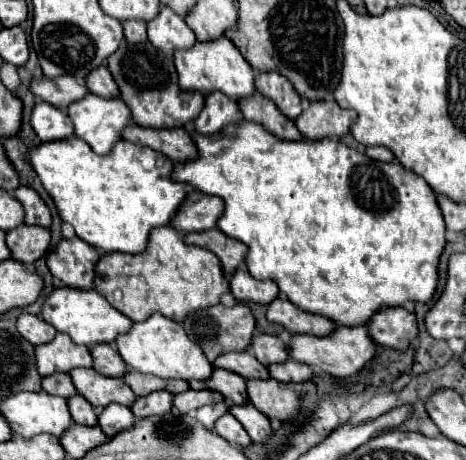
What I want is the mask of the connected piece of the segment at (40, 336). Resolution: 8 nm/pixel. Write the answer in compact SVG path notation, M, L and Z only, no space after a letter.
M22 313L16 319L16 329L32 345L38 345L38 343L42 345L42 343L54 339L54 335L56 335L56 329L50 329L50 325L46 325L46 321L42 321L38 315L30 315L30 313Z

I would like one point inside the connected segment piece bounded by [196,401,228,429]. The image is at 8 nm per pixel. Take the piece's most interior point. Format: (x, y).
(208, 414)

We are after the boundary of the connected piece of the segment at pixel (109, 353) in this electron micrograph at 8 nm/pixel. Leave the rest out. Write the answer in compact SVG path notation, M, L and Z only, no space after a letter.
M98 343L90 349L90 355L94 359L94 371L106 375L106 377L124 377L128 371L126 363L118 357L118 351L110 347L108 343Z

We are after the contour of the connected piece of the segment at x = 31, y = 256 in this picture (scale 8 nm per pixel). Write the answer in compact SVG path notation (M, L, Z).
M20 225L6 233L6 245L14 261L20 261L24 267L32 267L36 259L46 255L50 245L50 231L36 225Z

